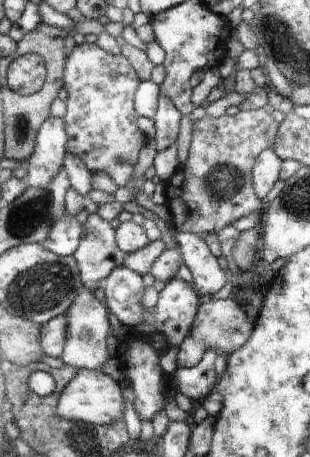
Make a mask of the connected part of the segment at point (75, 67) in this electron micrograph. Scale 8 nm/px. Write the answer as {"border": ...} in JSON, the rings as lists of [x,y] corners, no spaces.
{"border":[[[98,42],[83,43],[72,51],[67,61],[65,87],[69,92],[66,127],[69,130],[69,152],[80,156],[92,173],[105,172],[114,179],[118,187],[128,187],[134,178],[134,168],[144,148],[150,148],[150,136],[138,126],[137,93],[142,81],[136,68],[124,55],[114,55],[101,48]]]}

